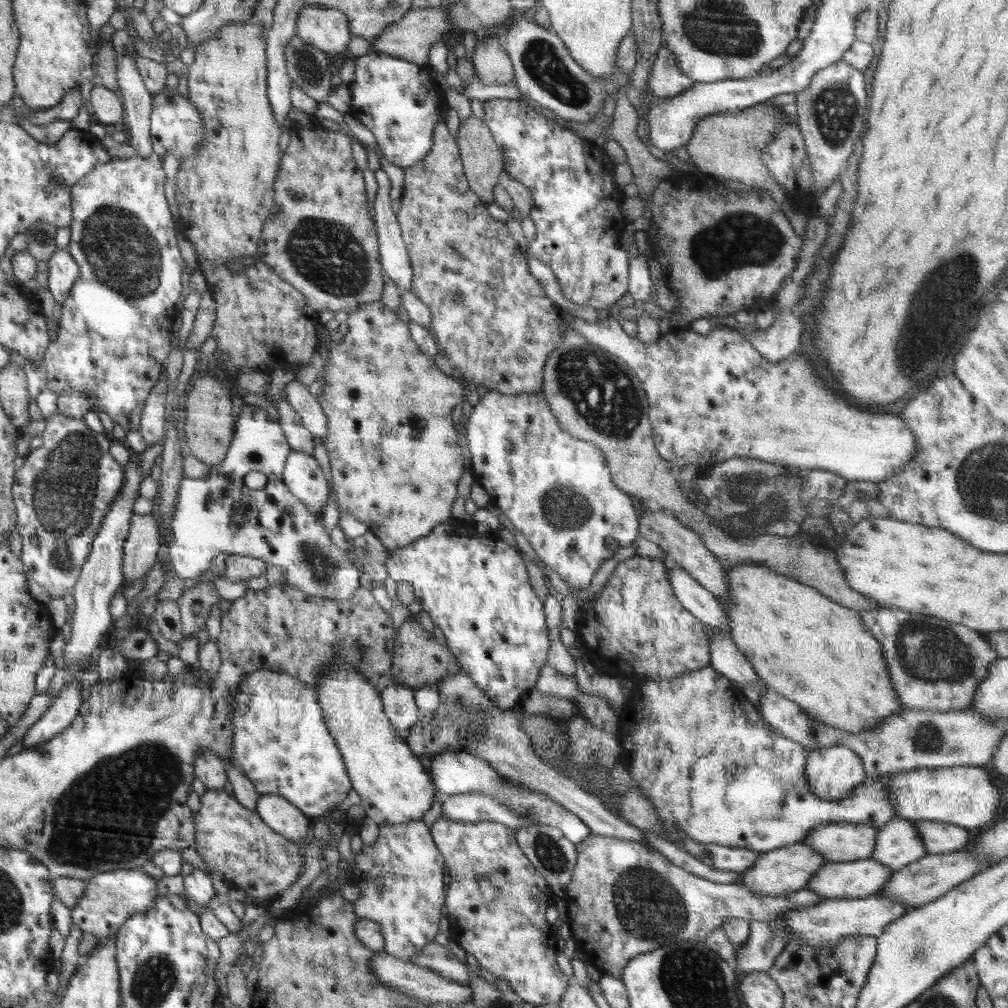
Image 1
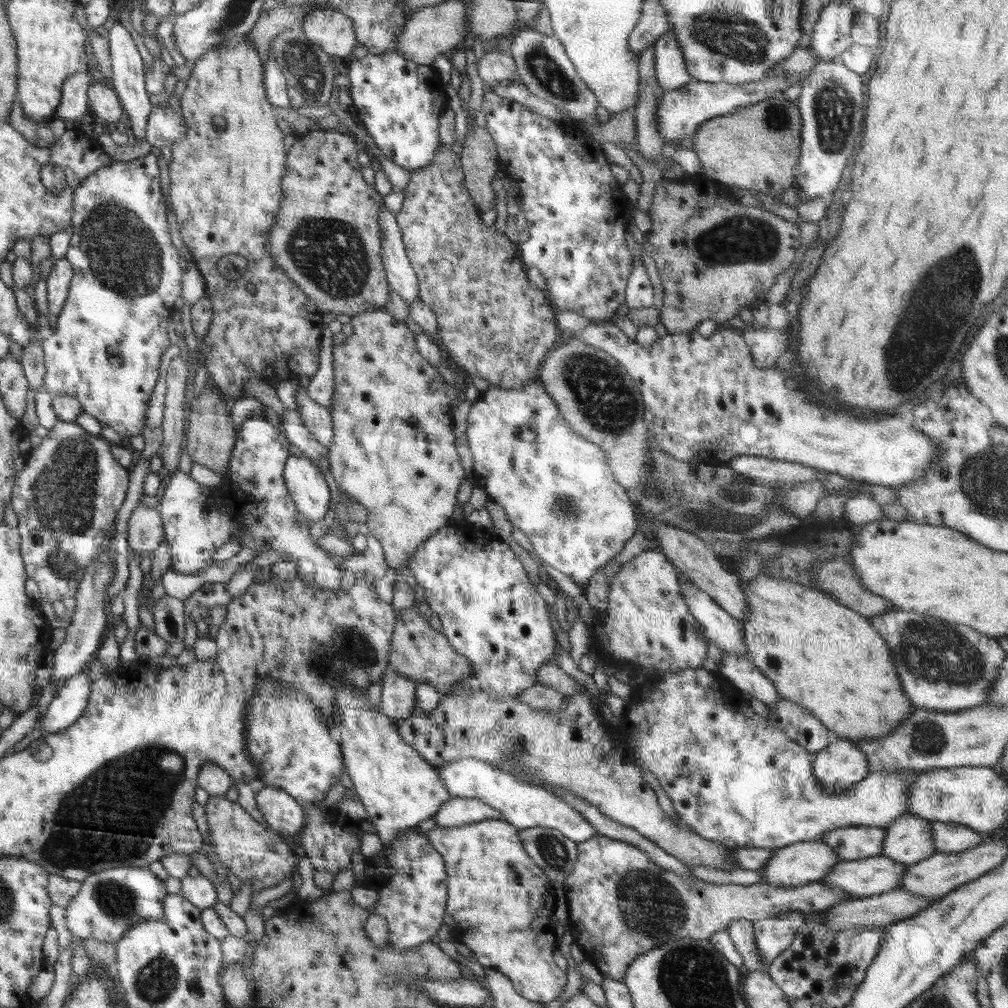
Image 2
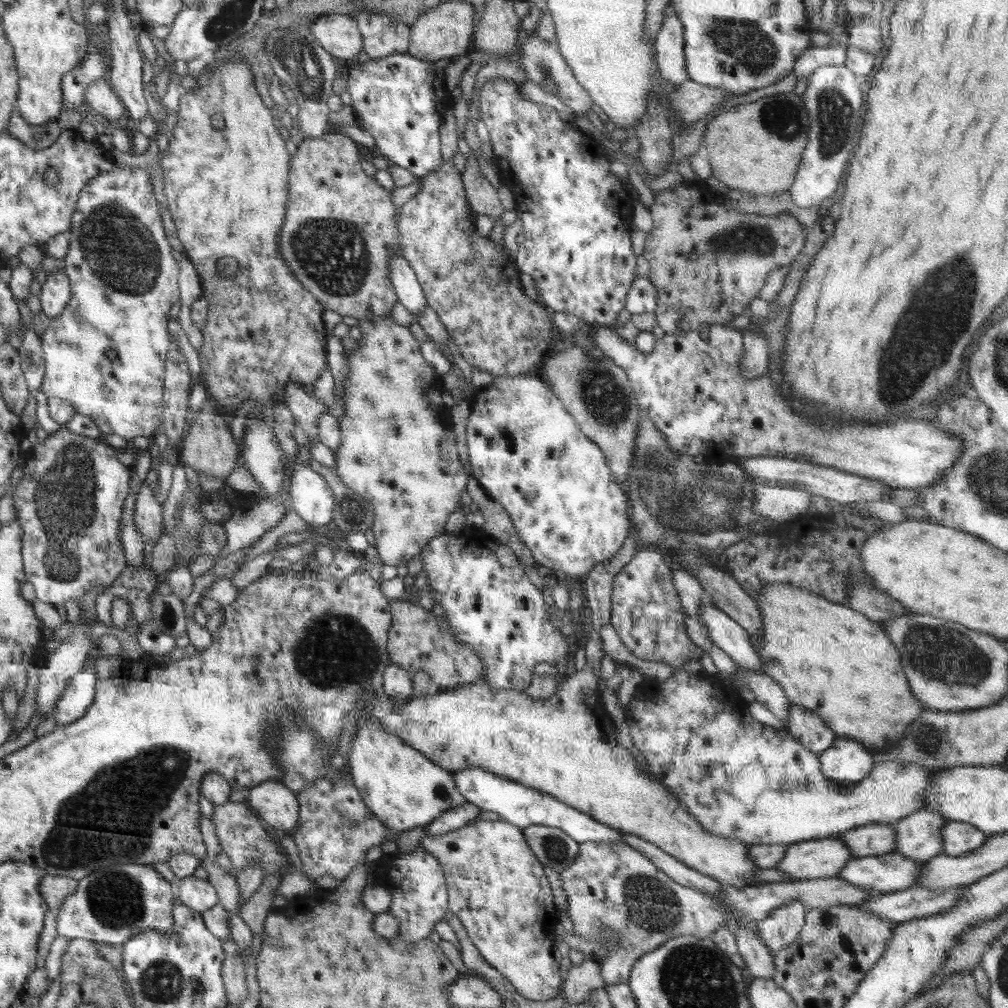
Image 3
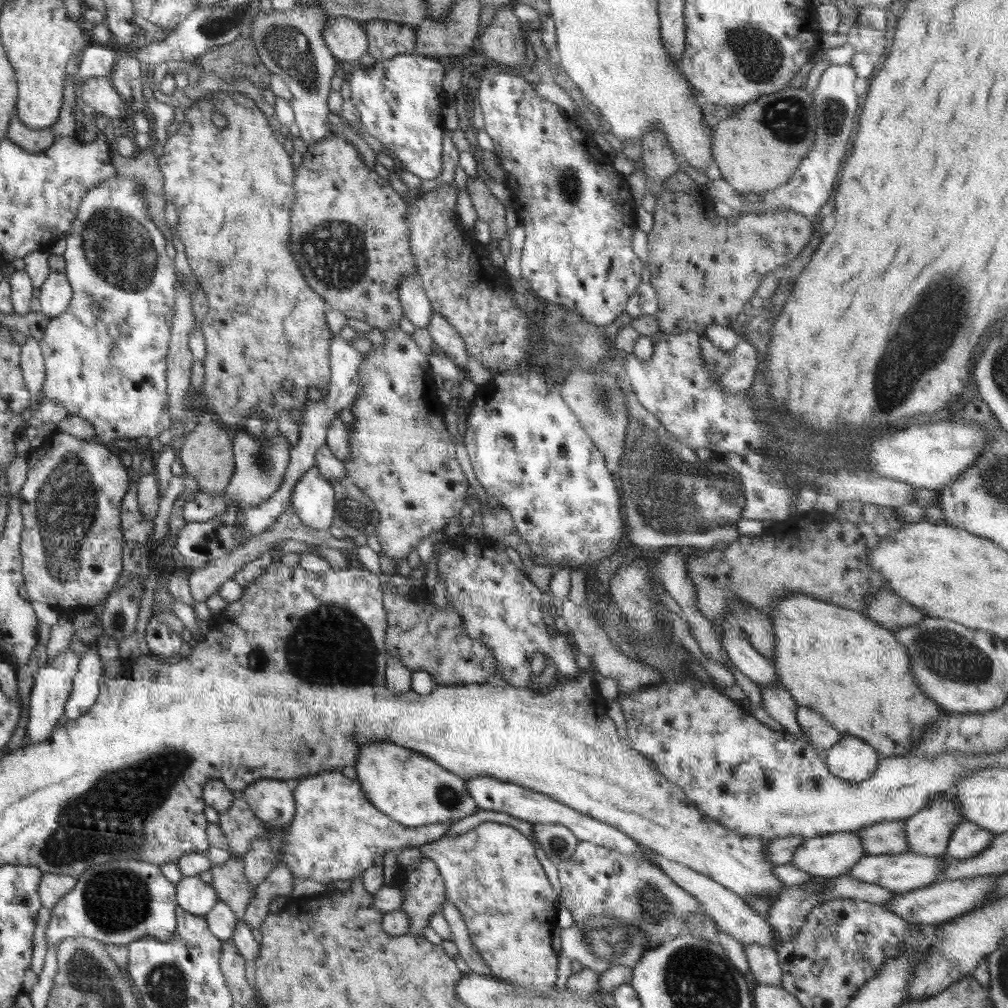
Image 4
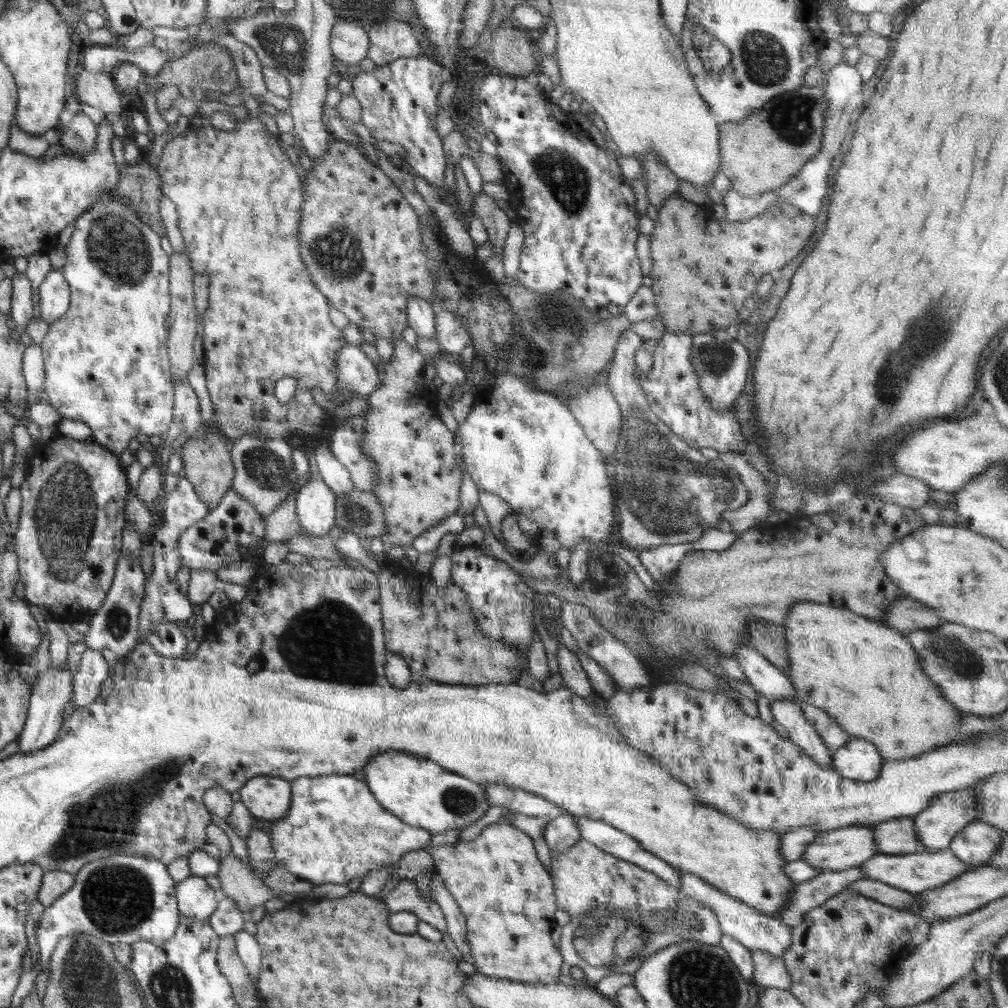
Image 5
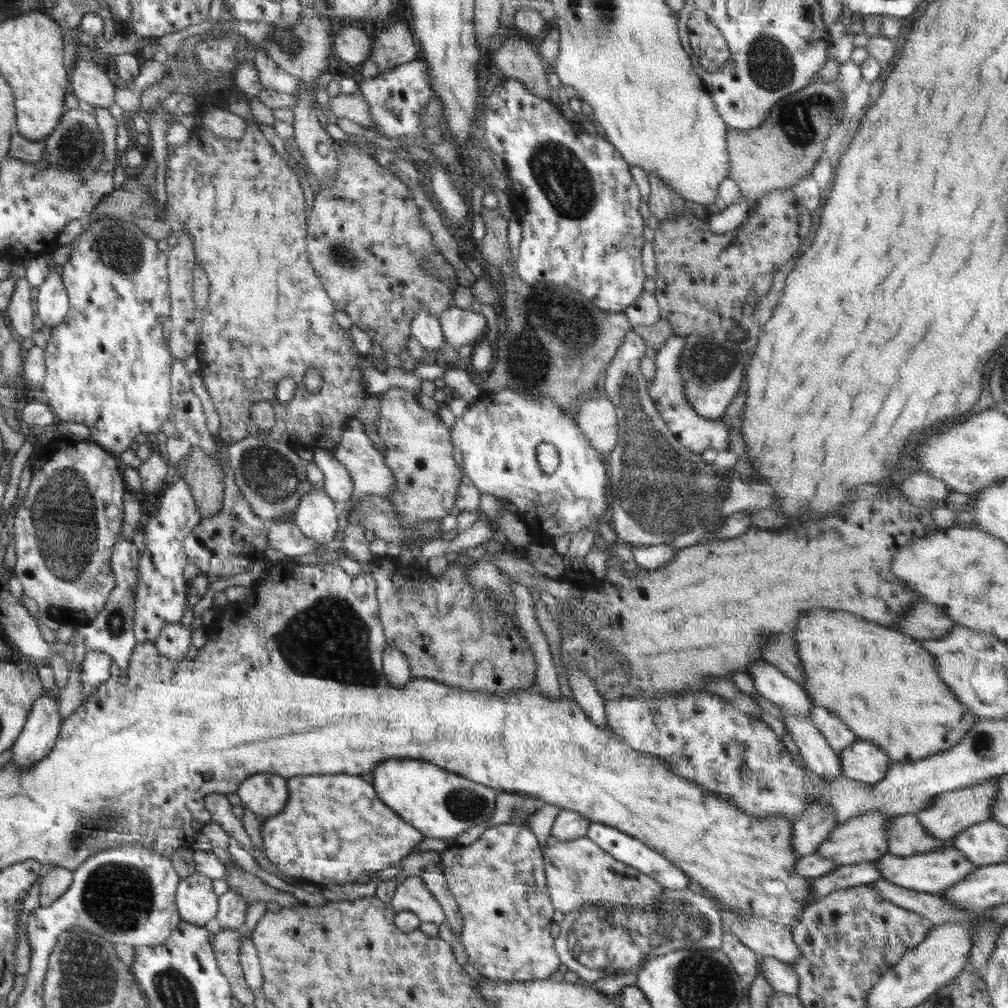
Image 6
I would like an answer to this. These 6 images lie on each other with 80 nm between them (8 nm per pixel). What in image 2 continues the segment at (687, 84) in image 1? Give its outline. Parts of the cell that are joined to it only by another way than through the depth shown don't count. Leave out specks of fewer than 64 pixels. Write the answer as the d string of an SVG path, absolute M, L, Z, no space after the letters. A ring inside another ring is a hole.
M672 27L656 40L654 56L655 79L664 92L678 89L694 80L686 70L684 55Z

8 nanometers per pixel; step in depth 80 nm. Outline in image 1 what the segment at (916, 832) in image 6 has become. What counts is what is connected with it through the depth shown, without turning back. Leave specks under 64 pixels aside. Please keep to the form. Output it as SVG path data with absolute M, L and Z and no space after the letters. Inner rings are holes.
M826 823L813 828L801 843L819 852L828 863L872 856L878 829L869 824Z

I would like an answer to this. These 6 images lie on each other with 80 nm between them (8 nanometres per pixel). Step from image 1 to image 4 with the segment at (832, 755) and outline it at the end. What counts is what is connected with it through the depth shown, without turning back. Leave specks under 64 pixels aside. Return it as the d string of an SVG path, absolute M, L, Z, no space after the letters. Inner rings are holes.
M844 737L825 750L823 757L830 774L852 782L868 780L882 758L875 748L857 737Z

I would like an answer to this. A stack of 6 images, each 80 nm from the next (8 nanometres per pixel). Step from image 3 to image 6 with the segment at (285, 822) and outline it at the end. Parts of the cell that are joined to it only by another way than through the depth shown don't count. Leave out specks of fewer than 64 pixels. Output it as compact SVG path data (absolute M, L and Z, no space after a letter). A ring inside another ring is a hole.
M264 772L249 776L235 793L240 796L242 806L270 818L281 814L282 808L286 807L290 788L285 777Z

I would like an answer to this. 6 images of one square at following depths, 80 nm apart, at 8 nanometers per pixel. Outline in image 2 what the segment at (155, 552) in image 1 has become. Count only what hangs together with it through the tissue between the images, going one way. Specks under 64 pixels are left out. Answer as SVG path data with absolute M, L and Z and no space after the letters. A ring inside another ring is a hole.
M138 504L131 512L127 524L127 532L127 550L129 550L129 554L135 552L135 554L139 554L140 557L144 556L144 552L150 552L150 554L152 554L165 538L161 513L157 508L148 508L145 505Z

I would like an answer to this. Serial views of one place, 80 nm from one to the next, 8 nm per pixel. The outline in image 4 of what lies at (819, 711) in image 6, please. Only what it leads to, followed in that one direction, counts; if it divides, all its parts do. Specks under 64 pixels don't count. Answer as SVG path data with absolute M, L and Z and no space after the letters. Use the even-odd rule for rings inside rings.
M798 707L796 720L802 733L804 733L806 744L809 746L811 742L811 746L816 746L825 751L843 739L838 730L811 708Z

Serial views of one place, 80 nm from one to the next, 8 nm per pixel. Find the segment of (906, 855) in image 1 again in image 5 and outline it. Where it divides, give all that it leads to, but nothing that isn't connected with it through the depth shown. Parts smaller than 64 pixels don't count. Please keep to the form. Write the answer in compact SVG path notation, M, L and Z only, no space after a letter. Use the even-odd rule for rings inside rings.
M971 787L945 792L931 799L928 808L912 816L917 840L923 844L923 850L936 852L949 848L954 836L968 823L976 820L977 810L977 794L975 794L975 790L971 790Z

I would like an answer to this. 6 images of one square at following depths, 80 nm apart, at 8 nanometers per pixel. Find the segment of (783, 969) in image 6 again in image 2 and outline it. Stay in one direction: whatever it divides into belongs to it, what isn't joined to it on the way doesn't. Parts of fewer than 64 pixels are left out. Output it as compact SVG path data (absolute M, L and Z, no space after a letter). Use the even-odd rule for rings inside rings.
M738 919L730 922L726 929L730 934L730 939L734 942L734 947L742 956L743 964L748 968L748 972L766 973L768 969L764 969L760 955L758 955L753 921Z

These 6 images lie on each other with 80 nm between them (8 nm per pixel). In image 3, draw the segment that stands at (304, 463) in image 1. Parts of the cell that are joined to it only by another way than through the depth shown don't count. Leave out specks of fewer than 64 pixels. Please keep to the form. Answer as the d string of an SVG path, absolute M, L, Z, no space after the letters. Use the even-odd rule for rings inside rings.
M296 466L290 476L290 508L311 528L328 526L335 499L324 478L309 466Z

